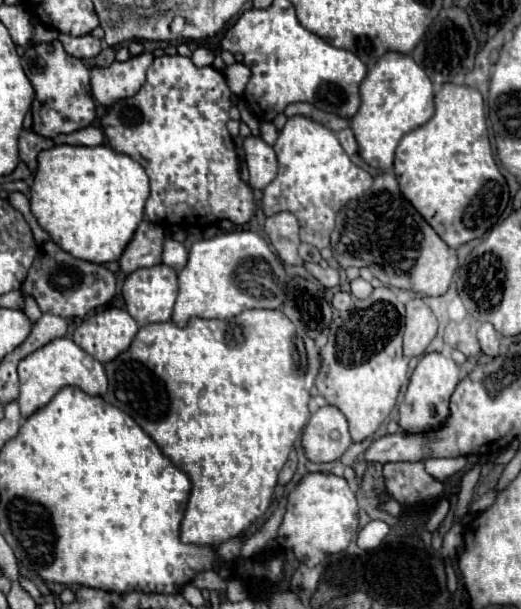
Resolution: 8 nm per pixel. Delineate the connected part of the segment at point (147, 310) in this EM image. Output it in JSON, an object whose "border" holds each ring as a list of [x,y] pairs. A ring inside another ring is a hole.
{"border":[[[167,265],[137,269],[135,273],[127,275],[127,279],[123,283],[123,297],[125,297],[125,305],[127,305],[129,315],[139,325],[169,321],[171,313],[173,313],[175,299],[177,299],[177,273]]]}

